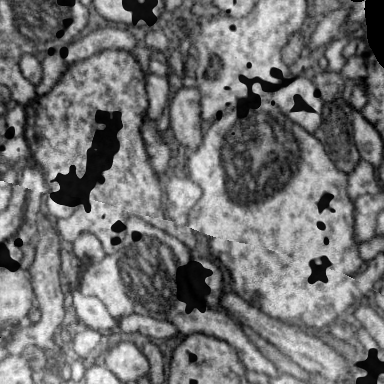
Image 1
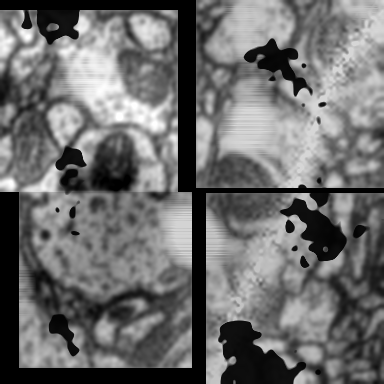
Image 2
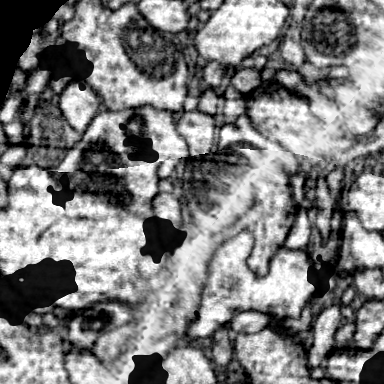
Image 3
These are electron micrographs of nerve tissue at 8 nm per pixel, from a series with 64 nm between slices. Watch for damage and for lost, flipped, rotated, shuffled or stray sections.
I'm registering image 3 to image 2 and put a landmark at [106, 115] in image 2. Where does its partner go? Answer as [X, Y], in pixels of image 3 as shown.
[122, 99]

